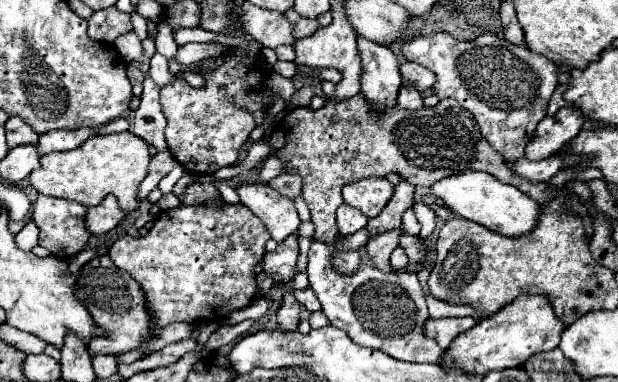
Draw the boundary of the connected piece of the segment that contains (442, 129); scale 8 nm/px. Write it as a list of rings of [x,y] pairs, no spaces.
[[[354,95],[344,101],[326,101],[326,105],[318,111],[312,111],[310,107],[296,107],[294,111],[290,111],[284,117],[280,127],[274,125],[274,133],[268,137],[266,143],[272,147],[272,153],[276,153],[282,159],[286,171],[298,171],[298,175],[302,177],[302,183],[304,183],[302,193],[304,193],[304,199],[306,199],[310,215],[312,215],[310,221],[316,227],[314,241],[320,241],[326,247],[334,249],[332,267],[340,275],[356,273],[362,263],[362,257],[358,251],[340,251],[334,243],[336,233],[338,233],[336,209],[344,203],[342,188],[346,183],[352,183],[356,179],[370,177],[370,175],[386,177],[388,173],[398,173],[404,181],[408,181],[412,185],[430,187],[434,181],[454,175],[452,171],[458,171],[458,173],[486,171],[486,173],[494,175],[496,179],[500,179],[502,183],[516,185],[522,193],[530,195],[536,203],[548,203],[548,199],[554,199],[560,193],[560,191],[550,191],[546,183],[516,183],[516,179],[512,179],[512,173],[508,171],[504,157],[498,151],[494,151],[490,147],[490,143],[480,135],[472,113],[466,111],[456,99],[442,99],[434,107],[422,107],[416,111],[408,111],[398,105],[386,107],[384,111],[376,111],[364,95]]]

